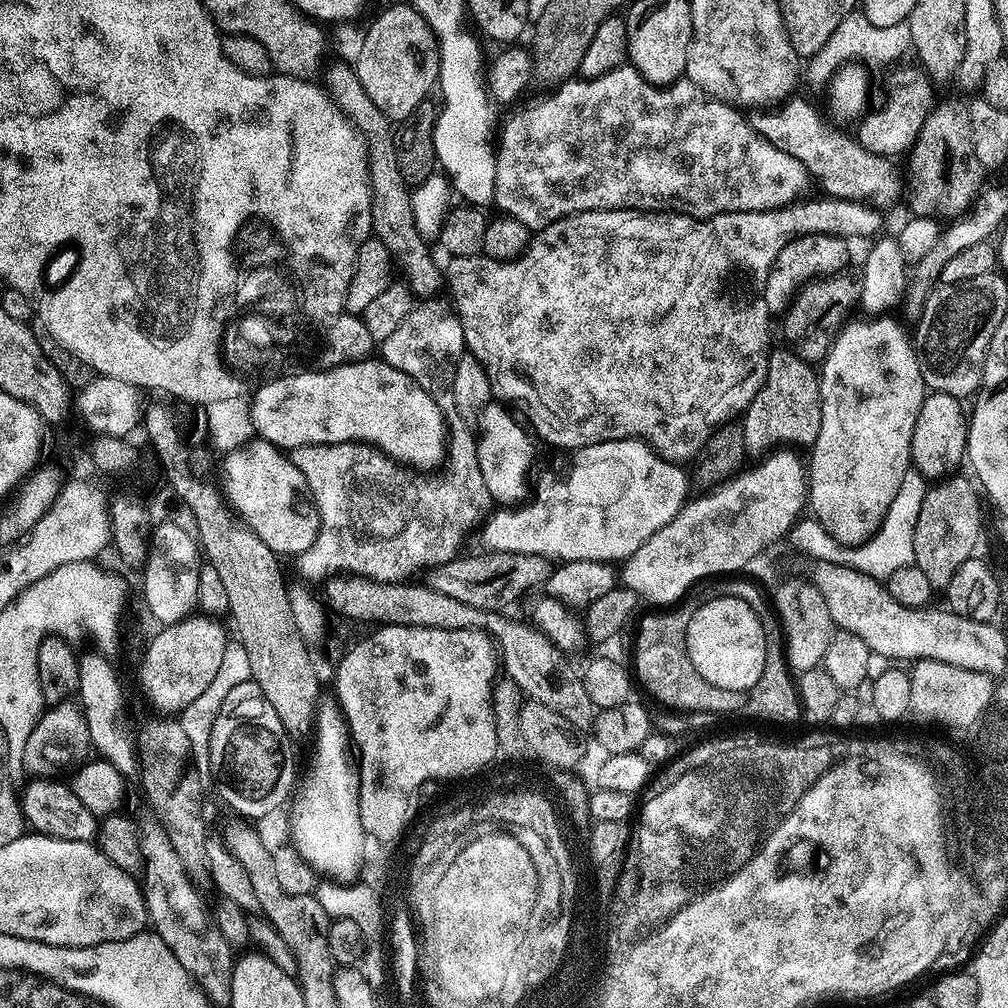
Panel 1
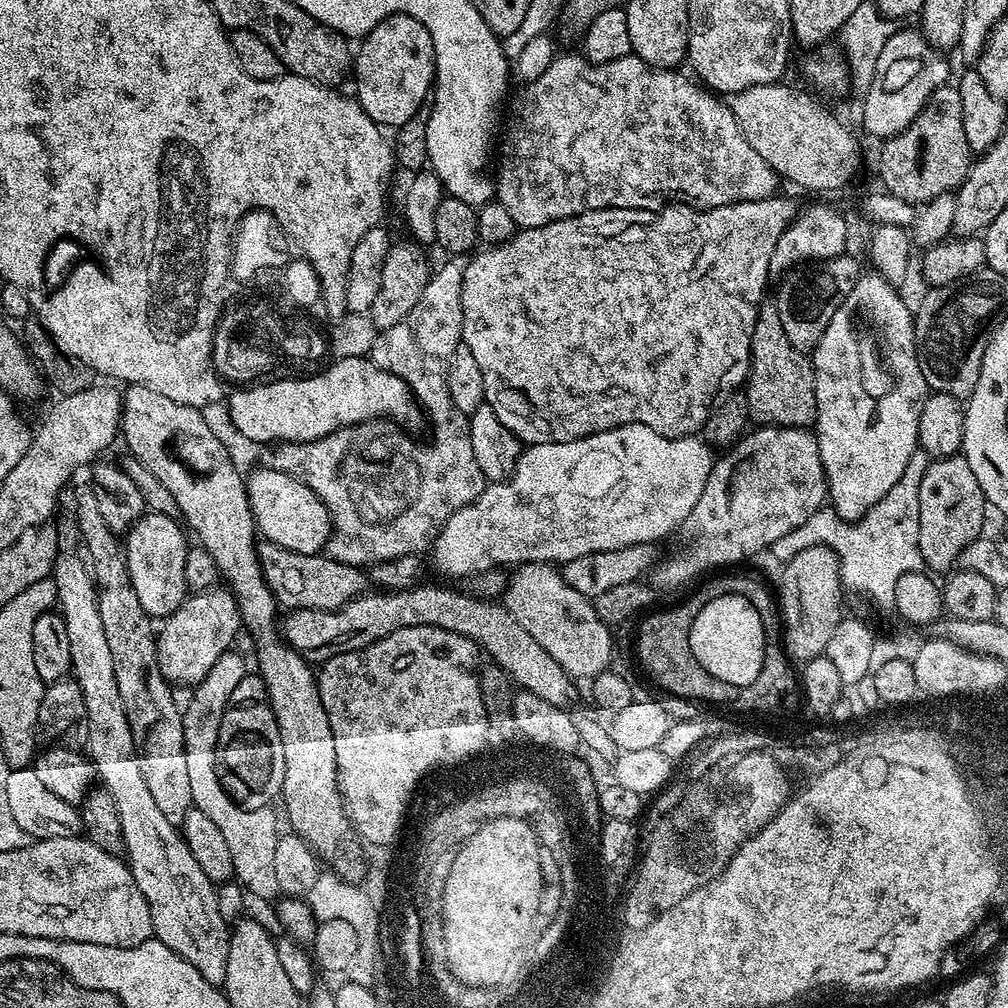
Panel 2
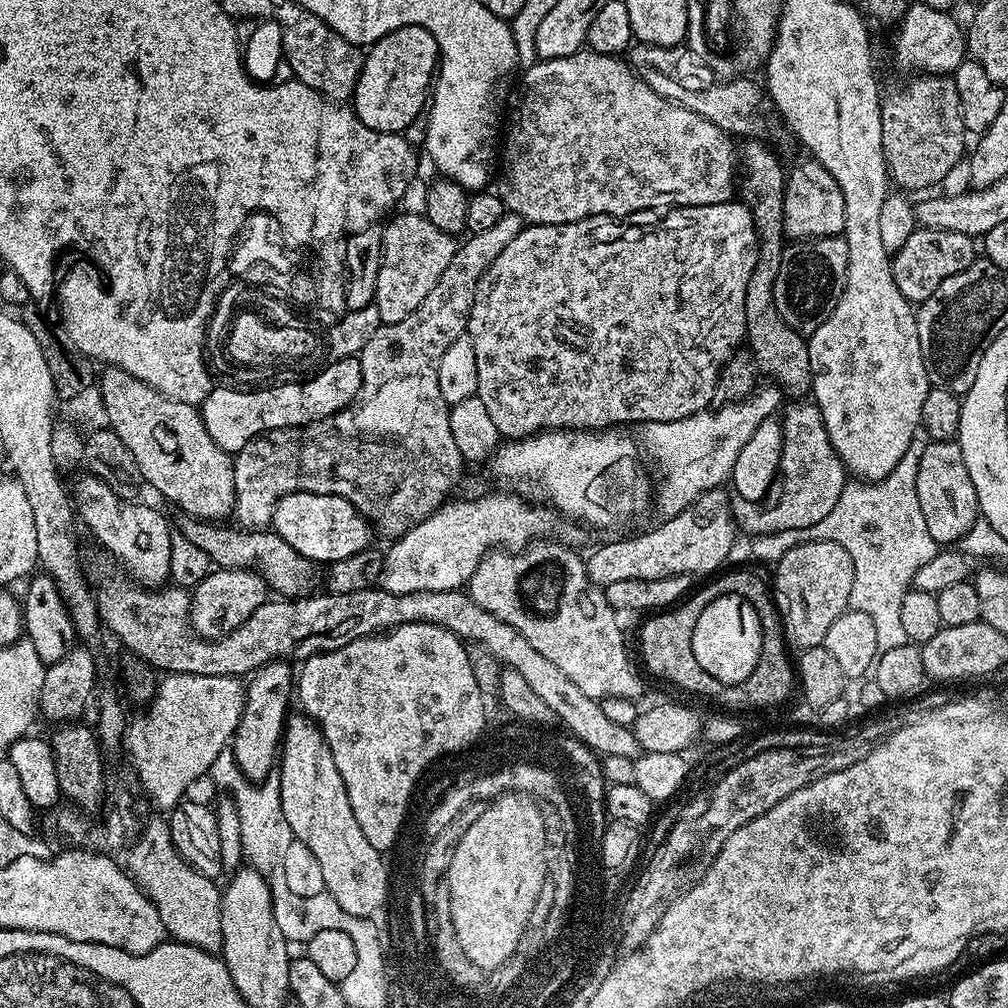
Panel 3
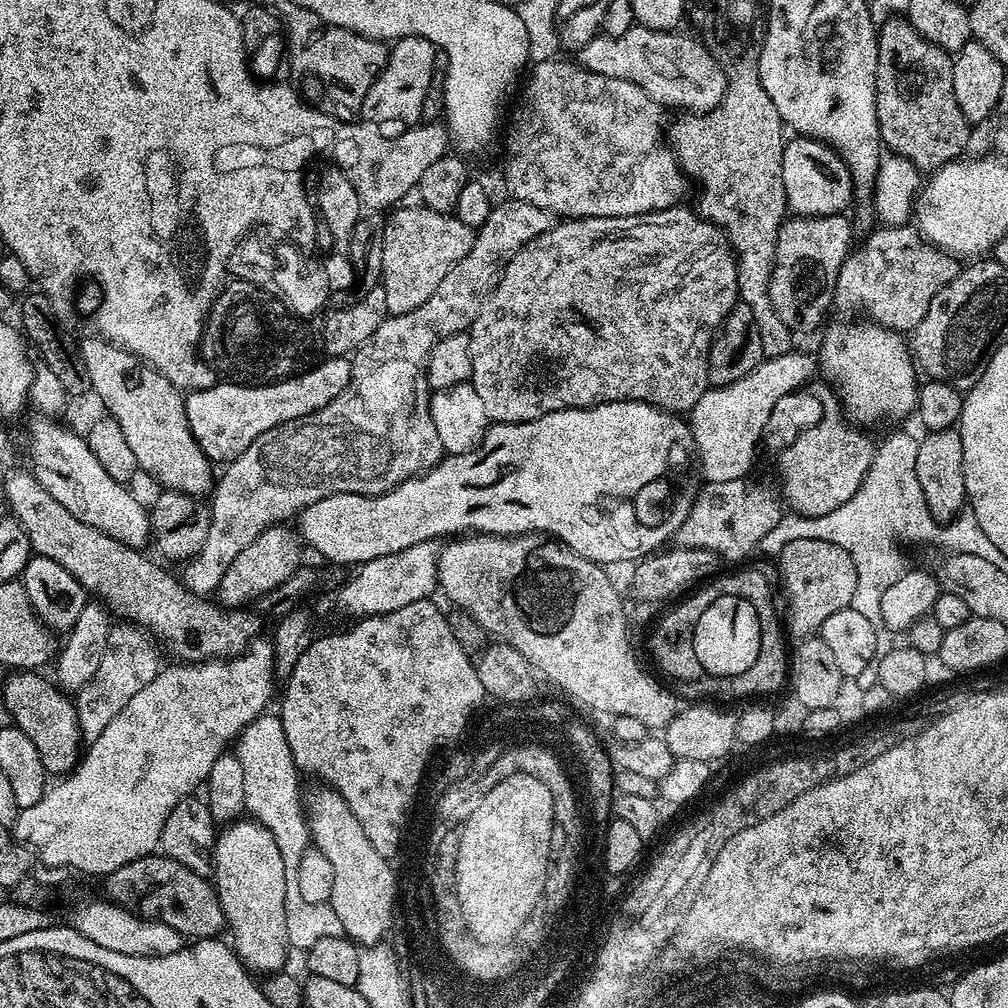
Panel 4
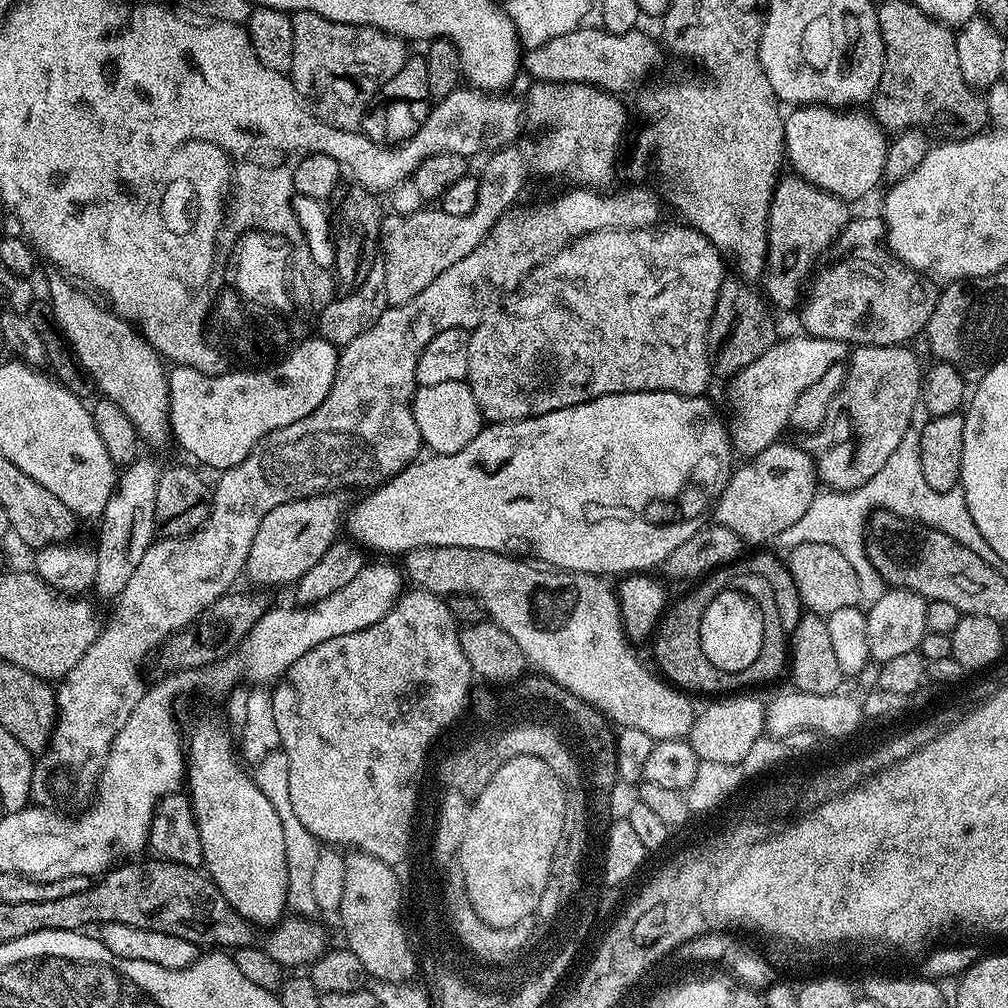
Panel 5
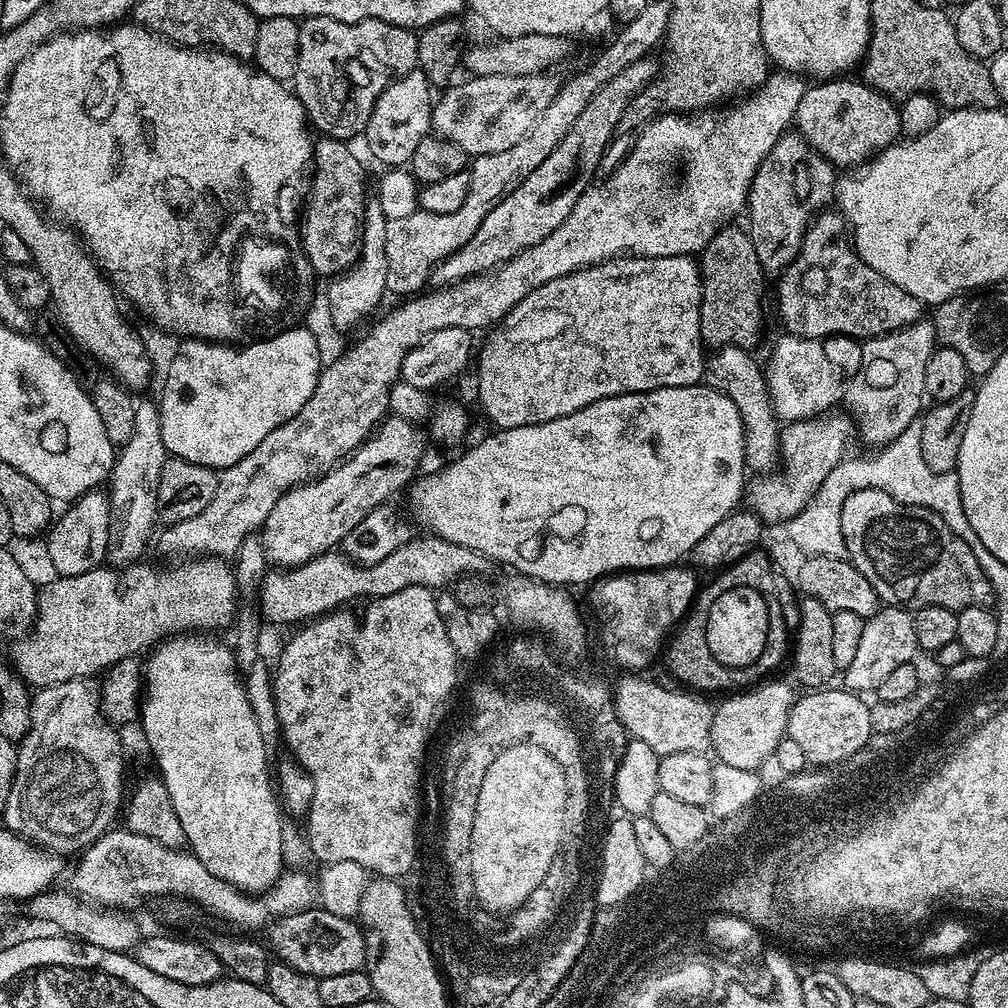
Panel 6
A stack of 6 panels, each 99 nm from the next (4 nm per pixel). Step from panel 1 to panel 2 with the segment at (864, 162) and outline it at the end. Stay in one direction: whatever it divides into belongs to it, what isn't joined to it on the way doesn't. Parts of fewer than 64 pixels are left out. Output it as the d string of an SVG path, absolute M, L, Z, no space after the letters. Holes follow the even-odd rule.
M788 82L759 84L750 86L741 92L731 93L726 103L734 114L746 142L766 158L766 162L777 172L779 177L793 180L800 188L809 188L812 192L836 192L844 188L856 176L860 168L860 144L852 137L852 132L831 112L823 108L811 91L803 92L800 88L791 88Z

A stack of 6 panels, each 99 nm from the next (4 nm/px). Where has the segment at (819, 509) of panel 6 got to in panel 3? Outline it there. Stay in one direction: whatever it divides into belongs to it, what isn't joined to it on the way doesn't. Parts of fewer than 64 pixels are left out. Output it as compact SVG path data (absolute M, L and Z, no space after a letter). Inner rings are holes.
M923 439L913 440L906 454L902 454L902 462L898 462L886 478L875 482L845 483L834 510L830 510L822 522L814 522L814 526L809 528L767 532L765 536L754 536L750 540L753 558L768 566L775 565L786 550L807 540L838 542L838 546L842 546L854 562L854 586L850 590L849 609L867 614L874 621L881 652L909 643L901 621L903 596L909 592L918 570L938 551L938 545L926 530L915 486L925 445Z

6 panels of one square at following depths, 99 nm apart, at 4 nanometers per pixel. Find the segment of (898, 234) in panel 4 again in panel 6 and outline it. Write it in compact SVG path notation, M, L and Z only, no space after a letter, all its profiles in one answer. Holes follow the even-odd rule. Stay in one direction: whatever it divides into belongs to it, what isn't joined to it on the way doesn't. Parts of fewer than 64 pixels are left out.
M825 210L809 224L800 252L778 276L785 333L811 340L824 336L869 338L902 330L925 315L925 305L914 294L906 294L902 286L894 286L878 270L870 270L849 240L849 229L839 211Z

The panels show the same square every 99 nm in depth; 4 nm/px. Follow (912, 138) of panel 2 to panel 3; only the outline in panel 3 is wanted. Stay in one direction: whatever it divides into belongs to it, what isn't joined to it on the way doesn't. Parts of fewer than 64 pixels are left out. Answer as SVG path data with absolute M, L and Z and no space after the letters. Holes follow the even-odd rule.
M916 74L909 84L901 86L897 92L883 93L880 101L882 114L882 150L888 167L888 178L897 189L928 188L939 185L948 170L959 160L965 159L964 139L966 133L962 122L962 110L958 102L956 84L948 74Z

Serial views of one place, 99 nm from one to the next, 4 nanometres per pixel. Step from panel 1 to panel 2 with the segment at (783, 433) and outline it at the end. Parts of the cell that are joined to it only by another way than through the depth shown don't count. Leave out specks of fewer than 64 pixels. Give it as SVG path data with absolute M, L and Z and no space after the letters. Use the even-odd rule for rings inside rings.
M775 303L760 305L752 339L752 371L746 381L751 419L760 426L807 428L816 423L816 372L811 359L786 338Z

